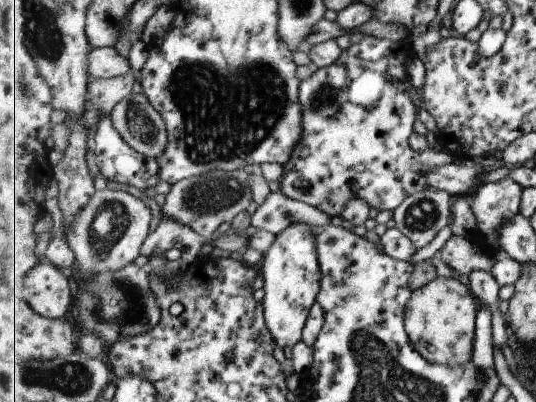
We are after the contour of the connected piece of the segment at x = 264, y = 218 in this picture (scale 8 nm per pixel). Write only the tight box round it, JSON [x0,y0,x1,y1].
[251,190,330,234]

